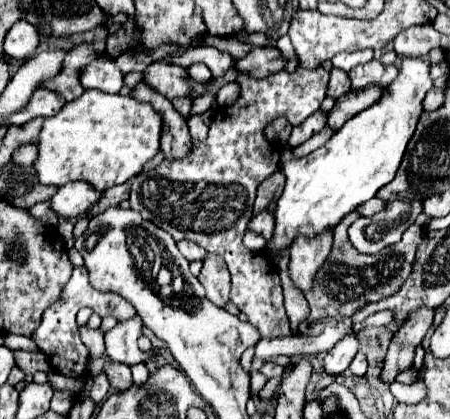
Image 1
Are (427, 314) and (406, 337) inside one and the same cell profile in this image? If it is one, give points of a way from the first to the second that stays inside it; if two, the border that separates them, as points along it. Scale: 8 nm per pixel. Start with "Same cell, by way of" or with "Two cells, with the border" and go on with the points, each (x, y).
Same cell, by way of (418, 327)

